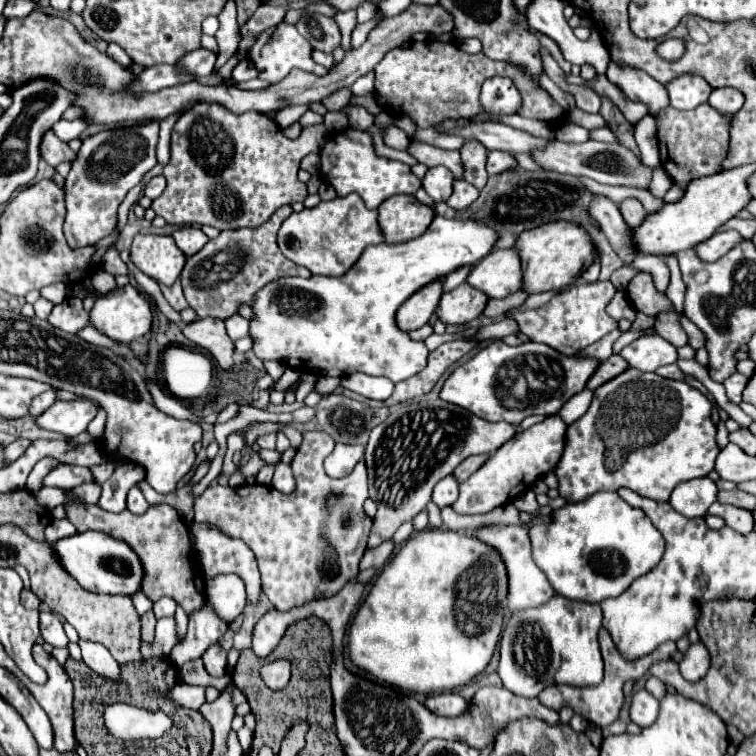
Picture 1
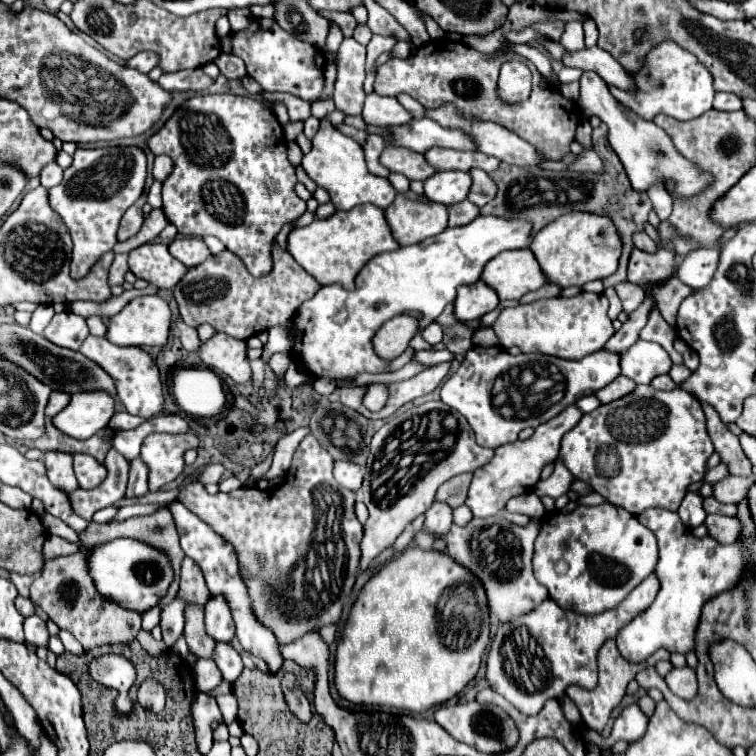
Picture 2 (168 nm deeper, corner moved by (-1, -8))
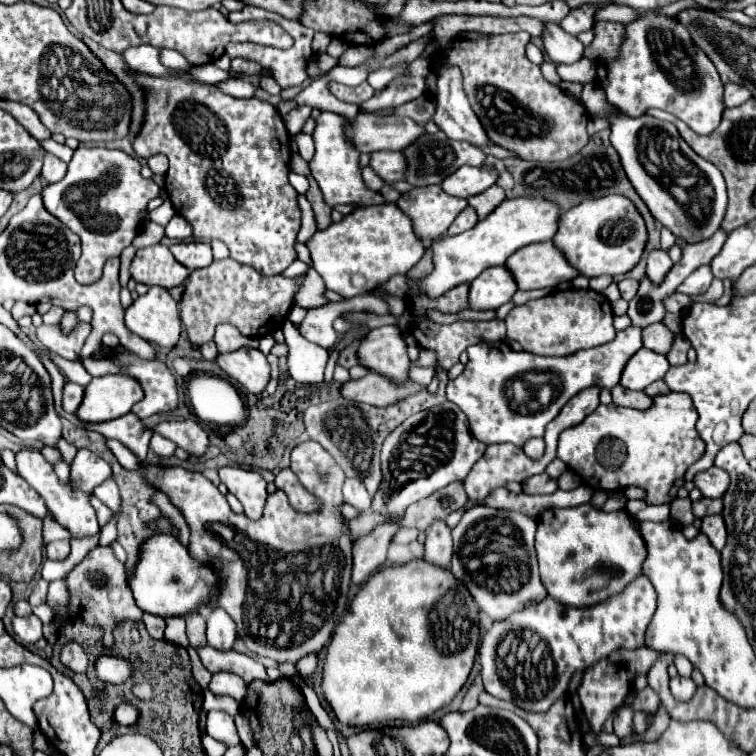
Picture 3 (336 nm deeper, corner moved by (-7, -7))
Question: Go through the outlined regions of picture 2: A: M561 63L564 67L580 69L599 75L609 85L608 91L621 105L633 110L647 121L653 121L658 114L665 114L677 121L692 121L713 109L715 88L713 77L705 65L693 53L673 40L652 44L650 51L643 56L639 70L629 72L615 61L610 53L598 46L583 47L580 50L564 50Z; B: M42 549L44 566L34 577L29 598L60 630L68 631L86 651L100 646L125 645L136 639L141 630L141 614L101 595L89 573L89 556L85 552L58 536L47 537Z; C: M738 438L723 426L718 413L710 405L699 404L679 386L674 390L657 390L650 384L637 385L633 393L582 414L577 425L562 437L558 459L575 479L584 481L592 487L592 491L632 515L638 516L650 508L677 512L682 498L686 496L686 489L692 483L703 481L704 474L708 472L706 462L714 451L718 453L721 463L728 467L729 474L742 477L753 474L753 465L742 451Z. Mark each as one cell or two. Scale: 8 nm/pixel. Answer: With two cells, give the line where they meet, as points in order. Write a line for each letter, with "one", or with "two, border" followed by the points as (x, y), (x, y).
A: two, border (631, 72), (630, 77), (633, 85), (630, 89), (620, 88), (612, 84), (609, 86)
B: two, border (78, 550), (72, 554), (49, 558), (44, 562)
C: two, border (701, 404), (701, 409), (705, 416), (706, 430), (715, 450)

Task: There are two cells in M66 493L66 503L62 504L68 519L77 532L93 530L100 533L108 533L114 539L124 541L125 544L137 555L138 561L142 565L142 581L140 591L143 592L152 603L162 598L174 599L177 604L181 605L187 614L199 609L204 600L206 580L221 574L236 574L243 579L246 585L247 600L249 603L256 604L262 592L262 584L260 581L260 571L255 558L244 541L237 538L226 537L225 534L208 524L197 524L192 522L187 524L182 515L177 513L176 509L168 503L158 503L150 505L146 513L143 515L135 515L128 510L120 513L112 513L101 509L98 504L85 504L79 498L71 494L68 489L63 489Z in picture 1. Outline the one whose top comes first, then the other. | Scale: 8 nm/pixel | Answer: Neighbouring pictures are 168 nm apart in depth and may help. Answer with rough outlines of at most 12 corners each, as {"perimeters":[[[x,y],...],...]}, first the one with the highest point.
{"perimeters":[[[168,503],[143,515],[62,504],[77,532],[124,541],[140,591],[199,609],[206,580],[188,524]],[[208,524],[188,526],[202,577],[236,574],[248,602],[262,592],[254,553]]]}

